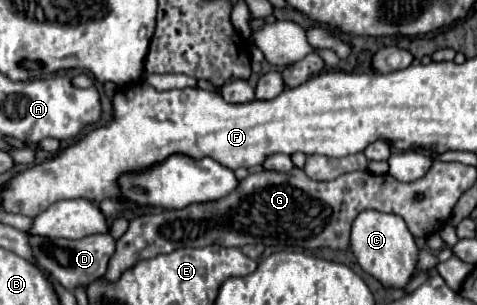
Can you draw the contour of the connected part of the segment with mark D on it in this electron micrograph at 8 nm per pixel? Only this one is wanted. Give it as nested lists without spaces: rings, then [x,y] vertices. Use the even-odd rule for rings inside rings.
[[[108,233],[88,235],[82,239],[42,239],[42,237],[30,237],[30,245],[34,249],[34,255],[38,259],[38,265],[46,269],[52,279],[56,279],[66,289],[74,289],[78,285],[88,285],[96,279],[100,279],[106,273],[108,261],[116,251],[116,241]]]

